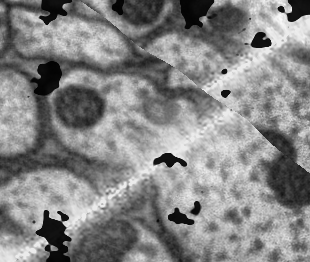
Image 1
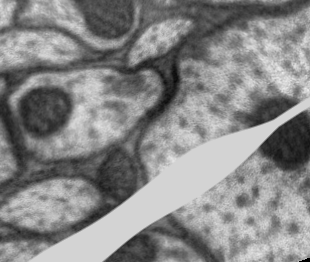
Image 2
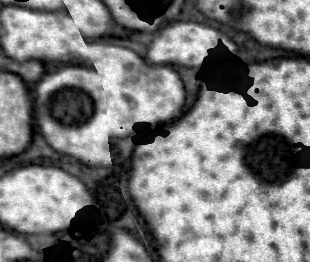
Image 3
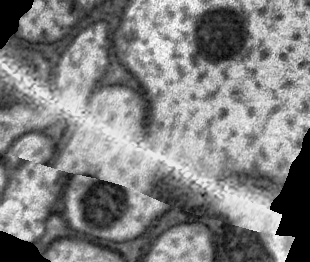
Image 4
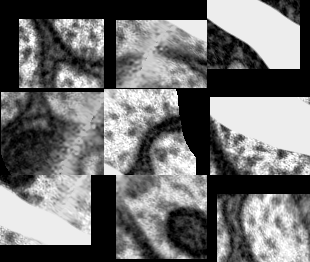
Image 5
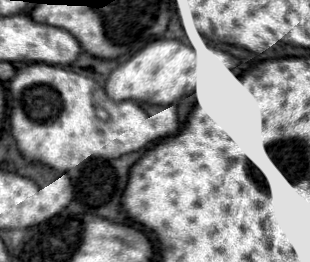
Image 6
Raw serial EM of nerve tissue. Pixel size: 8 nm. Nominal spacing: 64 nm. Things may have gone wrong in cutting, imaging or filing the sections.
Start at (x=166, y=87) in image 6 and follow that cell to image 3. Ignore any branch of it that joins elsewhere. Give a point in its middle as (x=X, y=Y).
(x=182, y=43)

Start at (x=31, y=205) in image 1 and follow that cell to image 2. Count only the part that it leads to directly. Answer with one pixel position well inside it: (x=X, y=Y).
(x=47, y=205)

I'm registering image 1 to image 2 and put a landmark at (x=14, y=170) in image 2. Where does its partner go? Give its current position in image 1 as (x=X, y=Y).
(x=29, y=144)

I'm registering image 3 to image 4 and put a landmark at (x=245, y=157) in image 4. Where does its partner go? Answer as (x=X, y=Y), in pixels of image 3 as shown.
(x=166, y=230)

